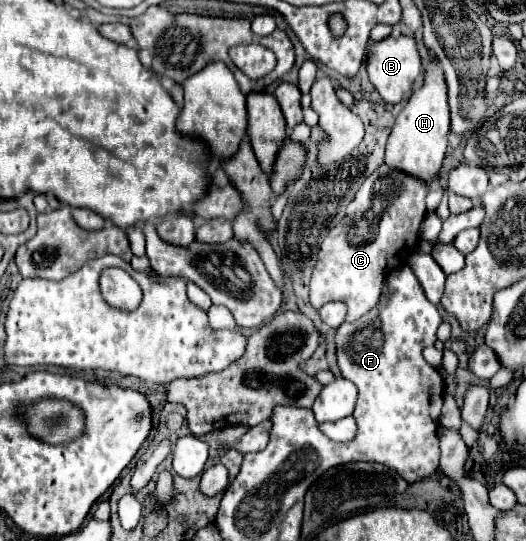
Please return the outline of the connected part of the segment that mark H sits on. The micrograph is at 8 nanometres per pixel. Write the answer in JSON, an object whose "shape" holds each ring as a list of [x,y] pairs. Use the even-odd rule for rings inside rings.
{"shape":[[[432,58],[424,70],[422,86],[412,92],[408,104],[396,118],[396,124],[386,144],[386,164],[388,166],[408,172],[412,176],[418,176],[422,180],[430,180],[434,174],[438,174],[444,152],[446,152],[446,144],[448,144],[448,132],[450,132],[450,112],[448,112],[446,88],[448,86],[444,80],[444,70],[440,68],[438,58]]]}

